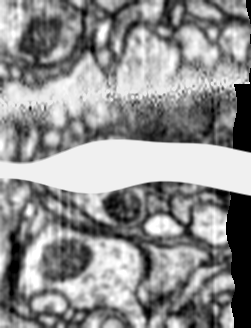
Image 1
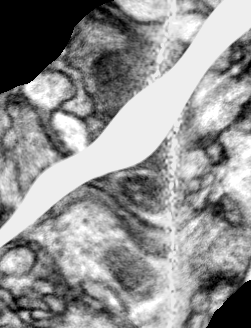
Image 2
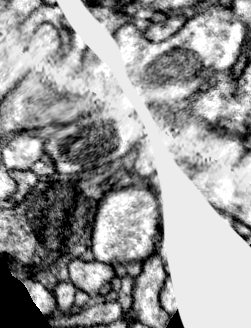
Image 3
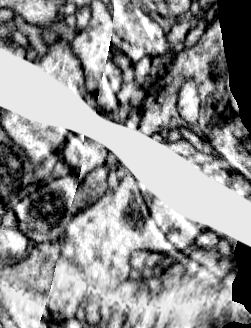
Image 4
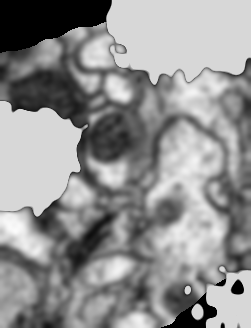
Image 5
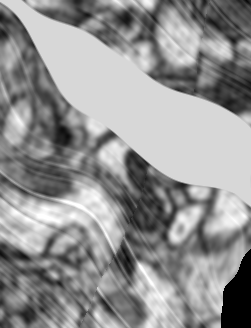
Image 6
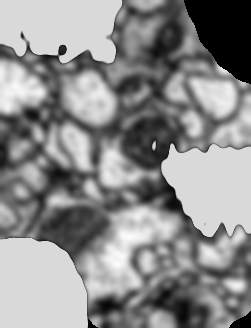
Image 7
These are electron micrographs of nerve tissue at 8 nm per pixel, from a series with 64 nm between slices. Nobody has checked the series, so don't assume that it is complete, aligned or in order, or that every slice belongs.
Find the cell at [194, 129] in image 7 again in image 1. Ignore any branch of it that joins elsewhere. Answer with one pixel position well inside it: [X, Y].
[161, 226]

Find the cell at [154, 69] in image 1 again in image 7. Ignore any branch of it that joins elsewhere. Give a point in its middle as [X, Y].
[85, 96]

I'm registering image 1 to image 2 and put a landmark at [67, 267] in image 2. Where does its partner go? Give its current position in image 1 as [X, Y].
[84, 303]

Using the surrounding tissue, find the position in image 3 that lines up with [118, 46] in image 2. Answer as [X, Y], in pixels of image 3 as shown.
[37, 247]

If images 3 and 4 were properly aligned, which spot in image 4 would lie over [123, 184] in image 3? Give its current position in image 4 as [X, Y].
[50, 153]

